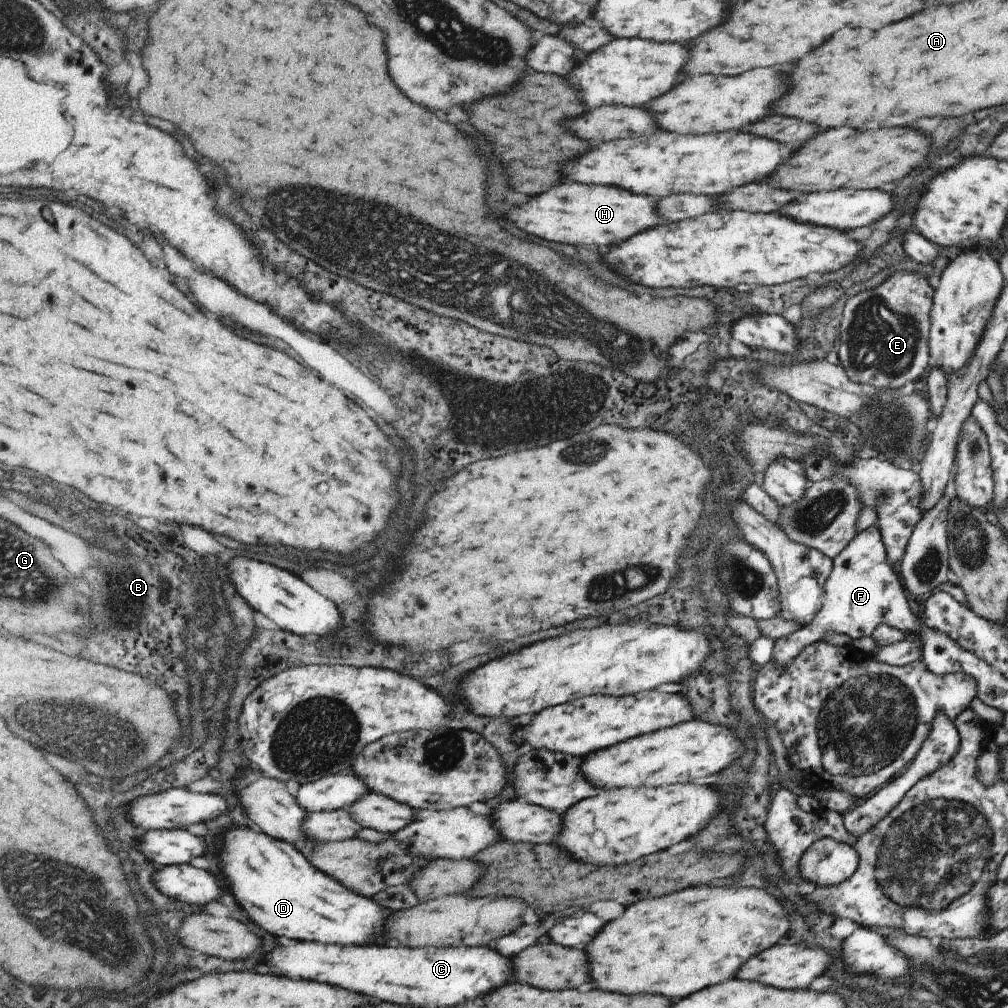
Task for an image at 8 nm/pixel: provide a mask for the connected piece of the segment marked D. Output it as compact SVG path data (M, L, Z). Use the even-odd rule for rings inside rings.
M232 826L233 828L231 828L231 830L227 830L227 832L223 834L225 858L223 858L223 854L221 854L220 865L223 867L223 860L225 860L225 874L223 874L223 876L227 876L227 878L222 878L222 880L229 880L237 902L245 908L247 914L249 914L249 918L251 918L255 924L259 924L261 928L265 928L267 932L271 932L271 934L275 934L275 936L289 936L289 938L295 938L295 940L315 940L315 942L325 942L325 944L327 944L327 942L331 942L331 944L375 944L375 938L377 938L379 934L383 934L386 918L391 912L375 898L372 899L371 897L361 896L344 884L341 884L338 880L330 877L327 873L321 872L321 870L315 868L309 860L307 853L301 852L294 844L273 838L272 836L266 835L263 831L255 832L253 828L247 826Z

